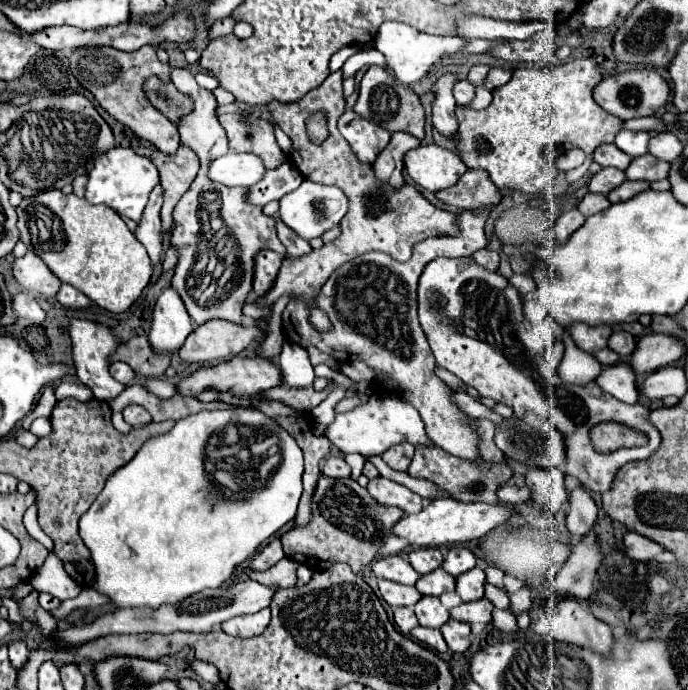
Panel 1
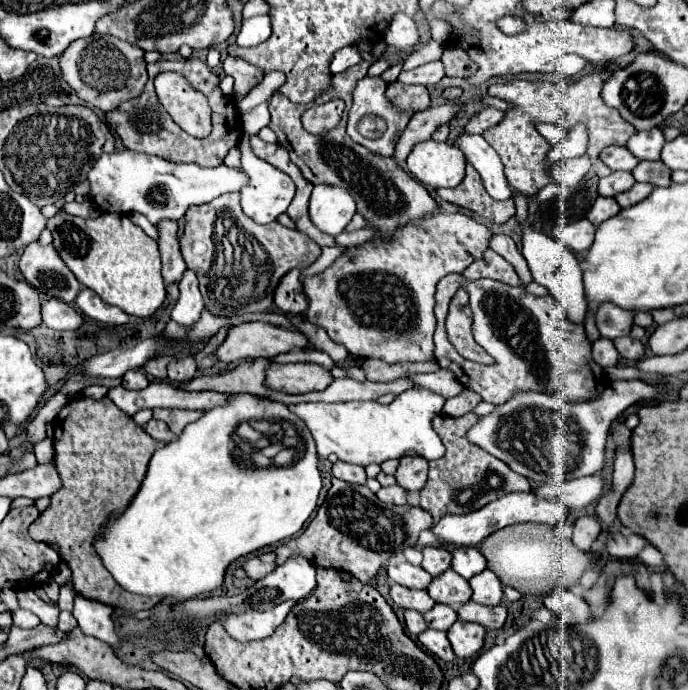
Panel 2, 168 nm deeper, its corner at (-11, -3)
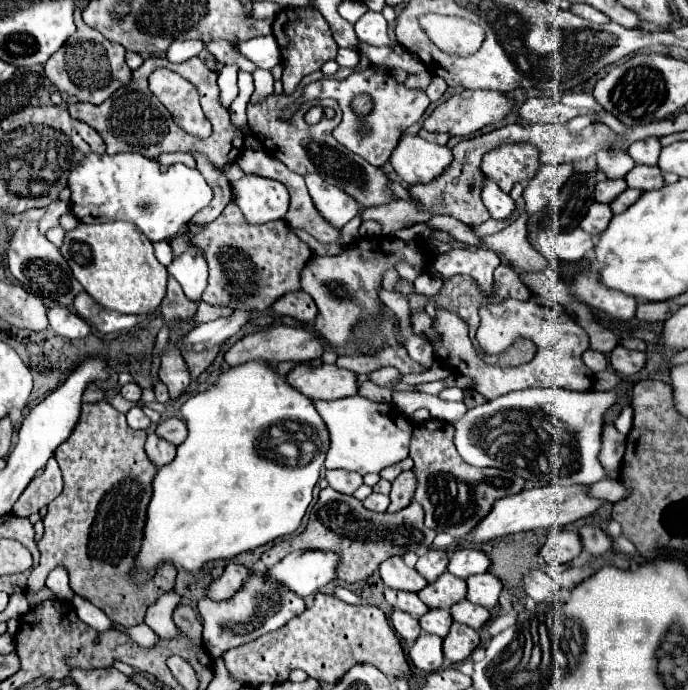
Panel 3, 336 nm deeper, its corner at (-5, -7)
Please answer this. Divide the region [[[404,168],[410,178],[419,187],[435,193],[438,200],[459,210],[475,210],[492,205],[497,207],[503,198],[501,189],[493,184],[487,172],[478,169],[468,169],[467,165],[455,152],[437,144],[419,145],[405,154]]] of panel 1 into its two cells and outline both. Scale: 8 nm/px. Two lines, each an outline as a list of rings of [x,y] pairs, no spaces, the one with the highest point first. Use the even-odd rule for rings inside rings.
[[[435,143],[409,150],[404,168],[414,183],[431,193],[451,188],[468,169],[459,155]]]
[[[467,169],[451,188],[435,193],[438,200],[459,210],[475,210],[492,205],[497,207],[503,198],[501,189],[493,184],[487,172],[478,169]]]

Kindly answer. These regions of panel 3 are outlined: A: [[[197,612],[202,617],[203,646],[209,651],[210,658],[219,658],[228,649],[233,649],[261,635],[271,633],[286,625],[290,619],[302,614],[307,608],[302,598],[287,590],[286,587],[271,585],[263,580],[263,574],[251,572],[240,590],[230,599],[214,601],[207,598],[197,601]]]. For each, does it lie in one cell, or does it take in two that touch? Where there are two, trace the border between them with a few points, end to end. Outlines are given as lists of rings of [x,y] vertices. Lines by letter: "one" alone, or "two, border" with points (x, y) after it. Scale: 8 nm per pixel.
A: one

